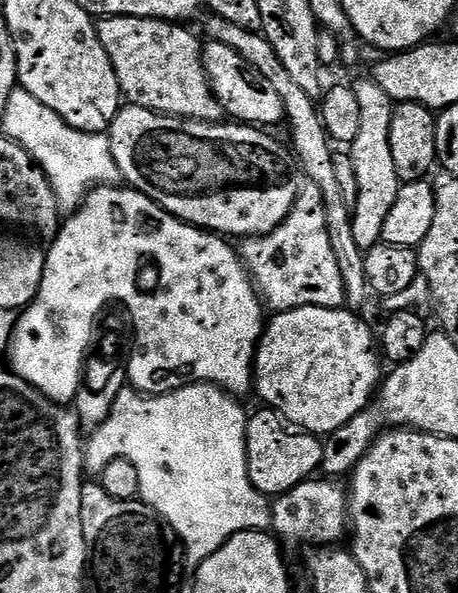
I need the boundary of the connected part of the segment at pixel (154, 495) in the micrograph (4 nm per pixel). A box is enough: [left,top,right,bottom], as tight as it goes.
[84,384,272,566]

